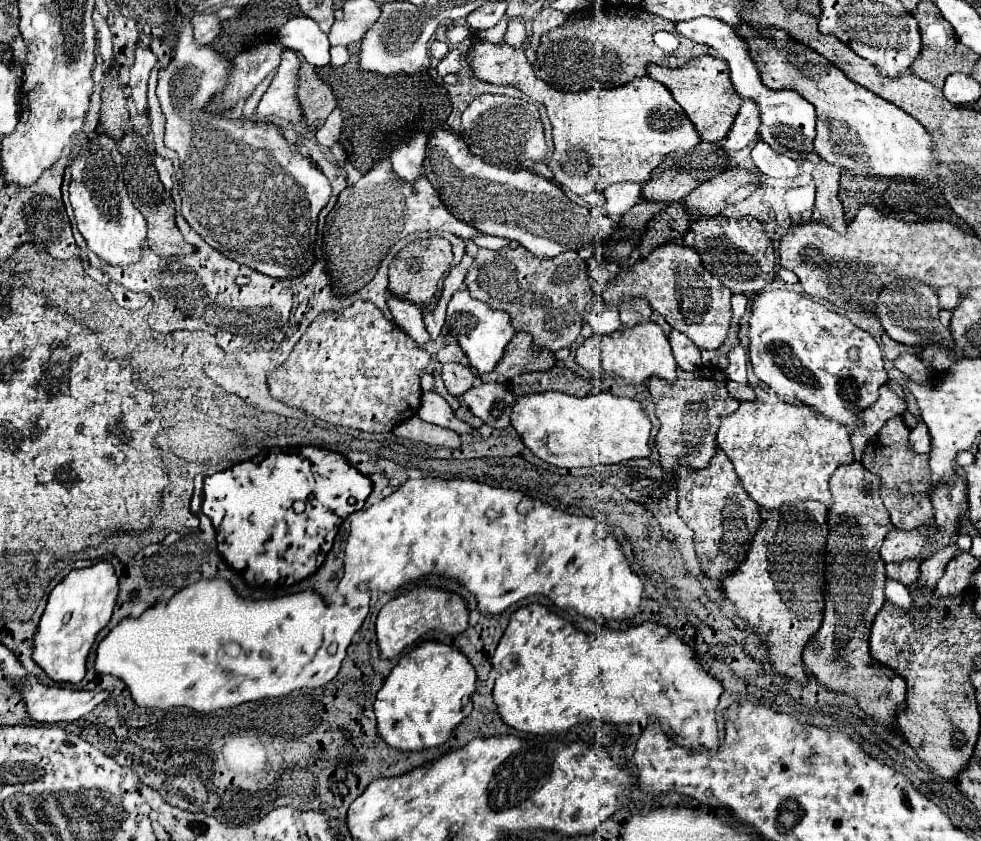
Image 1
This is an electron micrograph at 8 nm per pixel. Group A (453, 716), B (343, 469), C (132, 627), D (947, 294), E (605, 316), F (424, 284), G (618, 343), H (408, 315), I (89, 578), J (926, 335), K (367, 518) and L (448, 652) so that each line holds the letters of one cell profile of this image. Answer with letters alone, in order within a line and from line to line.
A L
B
C
D
E
F
G
H
I
J
K

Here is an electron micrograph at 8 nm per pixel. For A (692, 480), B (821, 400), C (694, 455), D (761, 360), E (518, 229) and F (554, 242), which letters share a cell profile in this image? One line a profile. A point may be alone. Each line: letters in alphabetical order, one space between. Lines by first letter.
A
B D
C
E F

